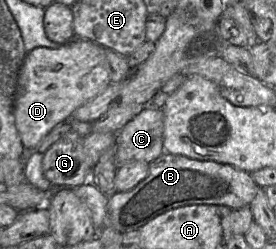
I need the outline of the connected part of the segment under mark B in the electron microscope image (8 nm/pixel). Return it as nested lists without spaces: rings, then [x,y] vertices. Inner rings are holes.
[[[164,151],[149,164],[145,179],[133,189],[116,192],[108,198],[105,226],[111,226],[121,233],[138,230],[159,214],[192,204],[225,205],[238,209],[249,206],[259,189],[247,171],[229,164],[191,159]]]

